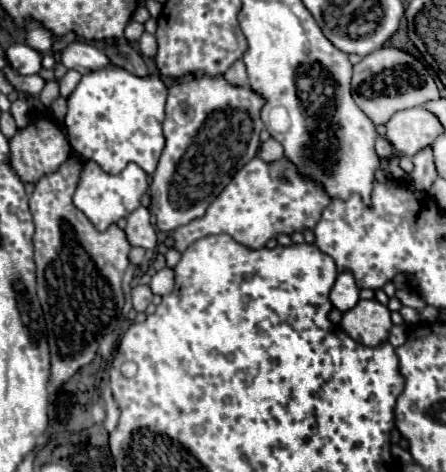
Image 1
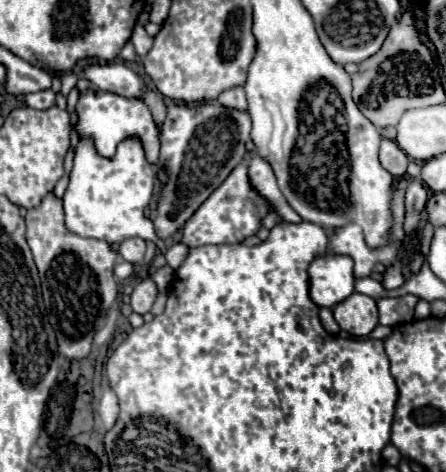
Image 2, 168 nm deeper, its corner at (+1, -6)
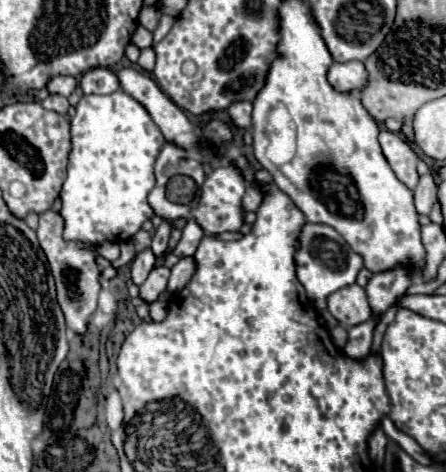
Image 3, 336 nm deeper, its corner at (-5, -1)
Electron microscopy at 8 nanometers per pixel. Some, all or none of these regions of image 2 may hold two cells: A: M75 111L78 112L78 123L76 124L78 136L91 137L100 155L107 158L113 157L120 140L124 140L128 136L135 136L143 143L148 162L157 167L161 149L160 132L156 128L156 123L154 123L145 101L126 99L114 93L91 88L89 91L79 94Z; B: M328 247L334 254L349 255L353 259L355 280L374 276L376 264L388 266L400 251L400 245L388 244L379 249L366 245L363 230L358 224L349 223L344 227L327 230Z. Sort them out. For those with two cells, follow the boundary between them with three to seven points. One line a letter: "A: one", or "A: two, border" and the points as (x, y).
A: one
B: one

